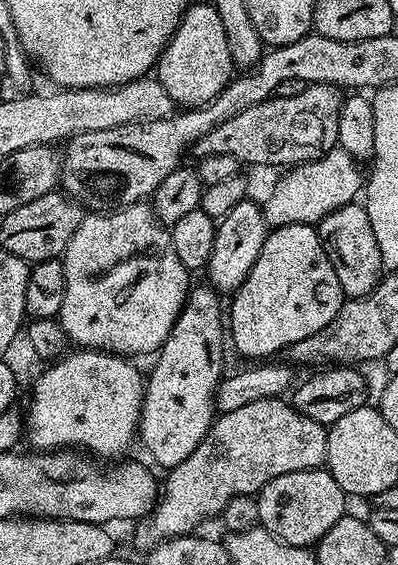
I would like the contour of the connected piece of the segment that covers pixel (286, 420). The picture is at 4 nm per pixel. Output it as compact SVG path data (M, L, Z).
M286 398L262 399L242 409L224 411L207 436L181 465L166 472L161 494L143 524L143 535L154 545L176 535L189 535L210 515L218 516L234 495L254 496L281 473L314 471L327 461L327 427L305 417Z

